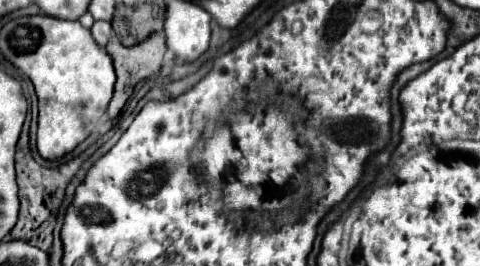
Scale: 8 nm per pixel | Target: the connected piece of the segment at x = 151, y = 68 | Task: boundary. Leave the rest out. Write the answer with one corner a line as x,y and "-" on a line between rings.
157,32
151,34
145,42
139,42
135,46
123,46
117,38
109,40
109,46
105,46
109,56
113,58
117,82
115,82
115,94
109,102
107,114
109,118
117,118
121,108
125,106
129,94
133,92
133,86
159,72
165,56
165,34

